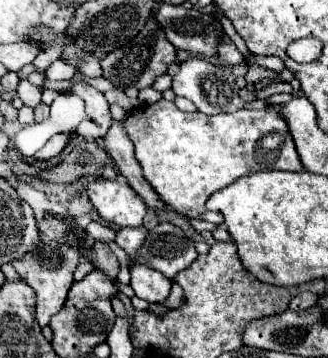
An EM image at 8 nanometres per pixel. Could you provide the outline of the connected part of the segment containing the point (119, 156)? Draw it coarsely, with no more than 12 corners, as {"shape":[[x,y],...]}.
{"shape":[[121,121],[103,137],[105,151],[137,195],[153,209],[165,209],[141,175],[133,143]]}

